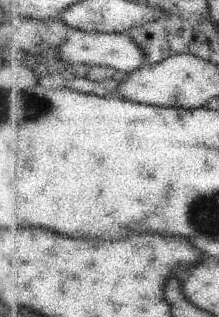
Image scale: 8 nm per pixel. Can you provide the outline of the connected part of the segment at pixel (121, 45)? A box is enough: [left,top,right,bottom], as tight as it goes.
[60,28,148,75]

